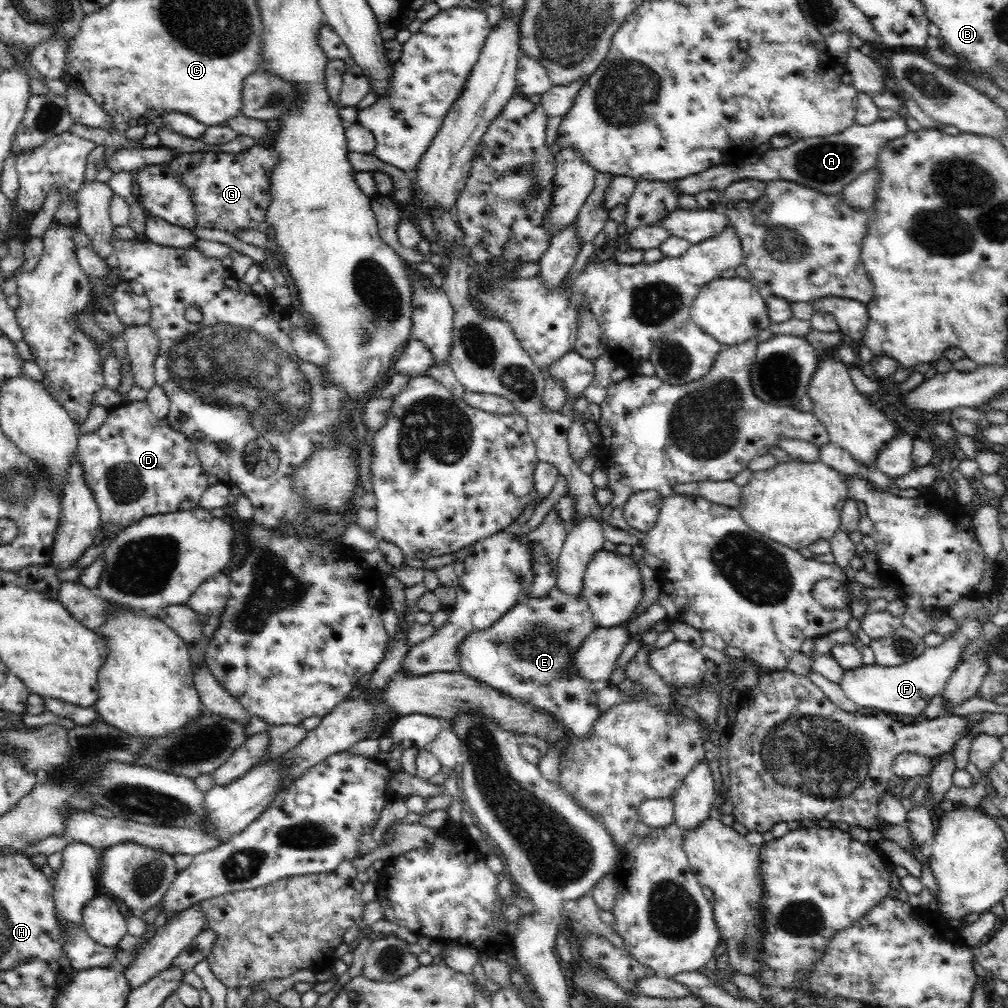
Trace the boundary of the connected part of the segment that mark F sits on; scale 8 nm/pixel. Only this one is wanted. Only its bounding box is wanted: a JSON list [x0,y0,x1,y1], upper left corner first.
[840,612,981,717]

